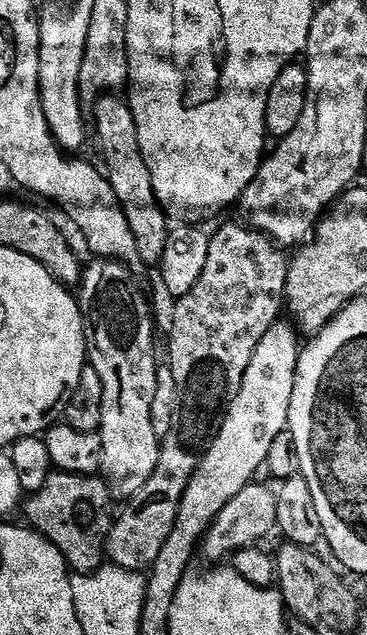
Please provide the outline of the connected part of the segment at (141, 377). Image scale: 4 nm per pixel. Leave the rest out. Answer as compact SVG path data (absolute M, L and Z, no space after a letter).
M96 259L91 263L93 265L89 269L87 266L83 270L82 288L79 290L81 293L78 293L78 297L86 306L86 321L90 326L90 364L94 367L94 371L98 371L104 388L104 394L102 395L102 423L98 430L102 439L102 453L104 455L102 479L107 483L113 498L120 499L120 497L125 497L125 499L131 499L136 496L138 491L142 491L142 487L146 487L146 483L154 475L154 467L158 467L158 455L160 454L161 438L154 435L154 423L150 423L150 406L154 404L156 374L158 372L158 366L156 366L156 333L152 330L152 309L148 306L148 301L144 298L144 293L140 290L139 283L132 278L133 270L125 265L124 262Z

